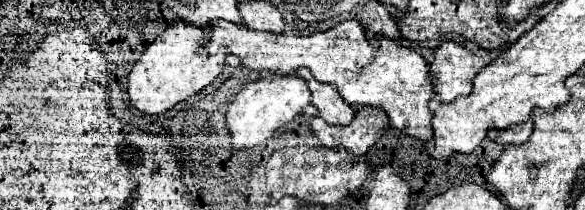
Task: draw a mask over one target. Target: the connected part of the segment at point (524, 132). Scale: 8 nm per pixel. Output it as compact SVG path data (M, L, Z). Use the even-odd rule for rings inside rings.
M527 121L527 123L519 123L519 125L513 125L513 127L507 127L503 131L489 129L487 137L489 139L529 139L531 131L533 131L533 121Z

